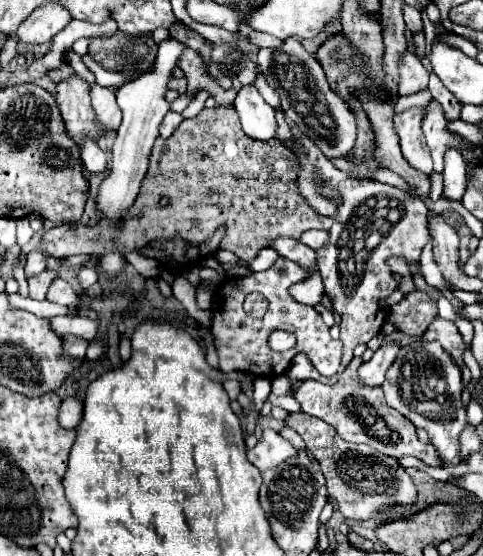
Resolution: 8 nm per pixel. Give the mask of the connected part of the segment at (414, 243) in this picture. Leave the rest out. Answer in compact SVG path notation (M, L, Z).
M276 108L276 120L278 120L276 140L280 140L280 144L292 142L304 150L304 154L294 152L294 158L298 158L296 176L302 172L304 158L308 158L312 162L310 168L314 168L314 178L316 170L322 170L322 180L330 188L344 194L342 206L332 206L330 202L326 204L326 212L332 212L332 216L338 218L338 222L334 222L332 228L328 230L330 238L326 240L326 244L316 250L316 260L322 272L326 294L332 300L334 310L340 312L342 316L340 340L342 340L342 364L346 368L346 364L352 360L354 346L366 344L372 336L376 336L388 318L386 298L396 290L398 280L394 278L394 272L390 270L386 260L392 256L402 256L410 266L410 274L418 272L422 248L430 240L426 222L428 208L418 196L410 196L404 190L374 180L358 180L334 168L332 162L324 158L320 148L308 136L304 134L296 136L290 130L284 112L280 108Z

